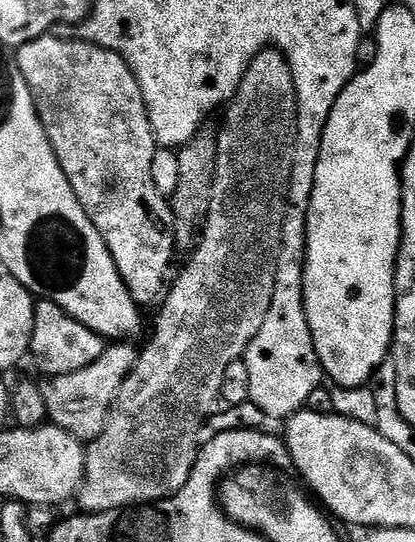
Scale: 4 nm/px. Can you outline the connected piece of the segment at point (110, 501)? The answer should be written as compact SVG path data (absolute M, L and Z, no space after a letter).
M266 48L255 56L255 60L251 60L251 64L239 84L237 94L233 97L233 101L228 103L224 114L225 123L221 126L221 134L216 135L215 188L213 189L213 199L209 205L209 214L204 220L203 229L200 231L200 233L202 232L201 243L194 248L193 255L190 256L189 263L185 266L185 271L177 279L175 279L176 277L172 279L171 285L160 303L160 306L162 306L161 315L157 318L157 331L154 332L153 339L146 344L145 350L143 346L143 349L138 353L137 362L133 365L133 370L127 376L127 380L123 380L123 384L117 393L117 399L114 400L113 407L109 409L109 421L105 423L105 431L94 442L88 443L85 451L85 482L79 491L79 503L81 502L80 509L82 511L91 514L102 514L108 510L133 508L138 504L156 504L164 498L171 498L175 492L179 492L179 488L183 488L187 484L187 480L191 476L191 468L197 459L197 451L203 442L201 429L204 428L209 413L222 401L221 389L223 388L224 372L232 361L244 359L245 349L251 344L251 340L255 340L259 328L263 328L263 320L267 320L267 312L271 308L275 288L279 285L277 261L282 261L283 258L281 238L283 236L289 181L295 170L297 127L299 125L295 80L292 78L292 70L289 67L288 60L279 50Z

